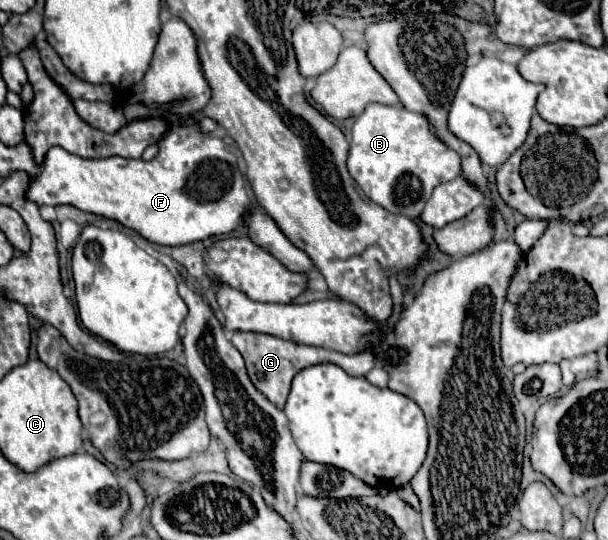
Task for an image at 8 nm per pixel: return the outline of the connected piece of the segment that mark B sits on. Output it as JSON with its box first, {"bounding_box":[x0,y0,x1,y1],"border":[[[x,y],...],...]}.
{"bounding_box":[347,104,461,218],"border":[[[369,104],[361,116],[355,118],[351,134],[351,152],[347,158],[347,170],[351,178],[361,186],[361,190],[379,206],[393,214],[403,214],[407,218],[419,218],[427,200],[433,194],[433,188],[441,182],[449,182],[461,174],[461,158],[455,150],[445,146],[431,130],[423,114],[411,112],[405,106],[385,106]]]}

